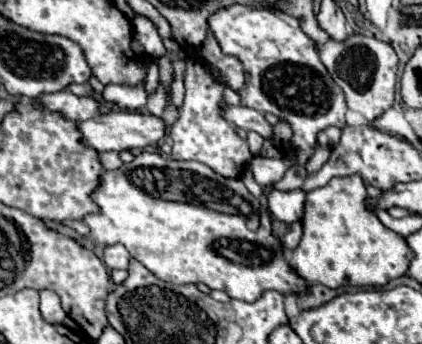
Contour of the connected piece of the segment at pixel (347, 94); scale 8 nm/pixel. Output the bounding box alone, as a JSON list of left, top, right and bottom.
[320,34,398,122]

